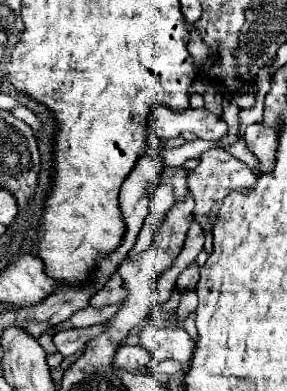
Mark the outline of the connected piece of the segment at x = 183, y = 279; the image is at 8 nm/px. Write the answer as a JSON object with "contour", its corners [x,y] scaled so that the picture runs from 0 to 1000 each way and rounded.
{"contour":[[[669,670],[669,680],[620,706],[620,737],[627,737],[627,747],[641,747],[641,737],[655,737],[655,731],[676,737],[683,721],[690,721],[690,706],[697,706],[690,701],[690,675]]]}

